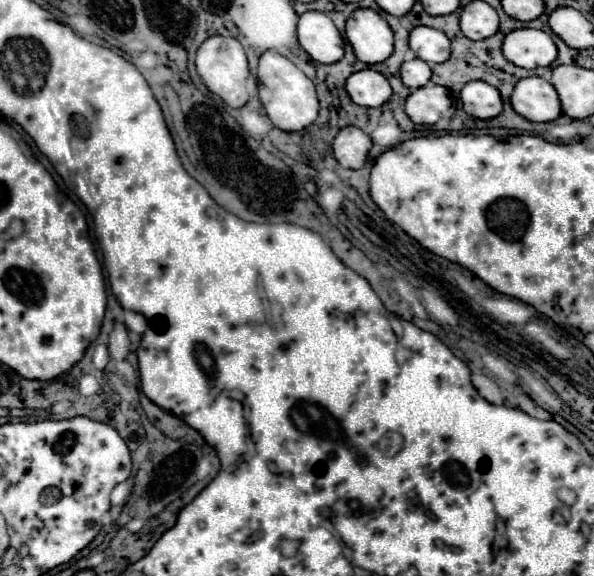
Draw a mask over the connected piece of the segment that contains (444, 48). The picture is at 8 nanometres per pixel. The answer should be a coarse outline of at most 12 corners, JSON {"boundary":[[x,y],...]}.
{"boundary":[[430,26],[410,32],[410,48],[428,64],[450,56],[450,40]]}

